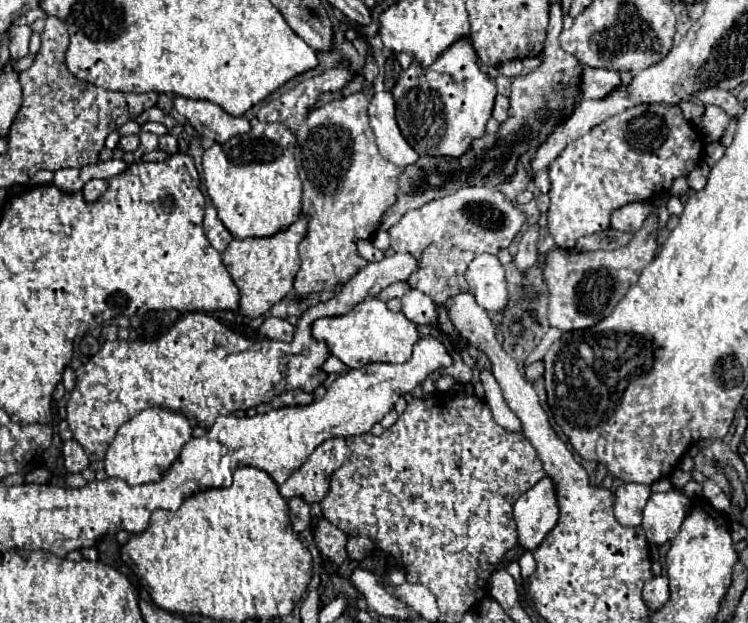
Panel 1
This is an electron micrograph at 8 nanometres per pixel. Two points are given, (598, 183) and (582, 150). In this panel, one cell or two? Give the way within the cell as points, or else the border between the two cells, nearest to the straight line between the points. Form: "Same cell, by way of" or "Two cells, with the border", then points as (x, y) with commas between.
Same cell, by way of (589, 181), (585, 171), (586, 153)

